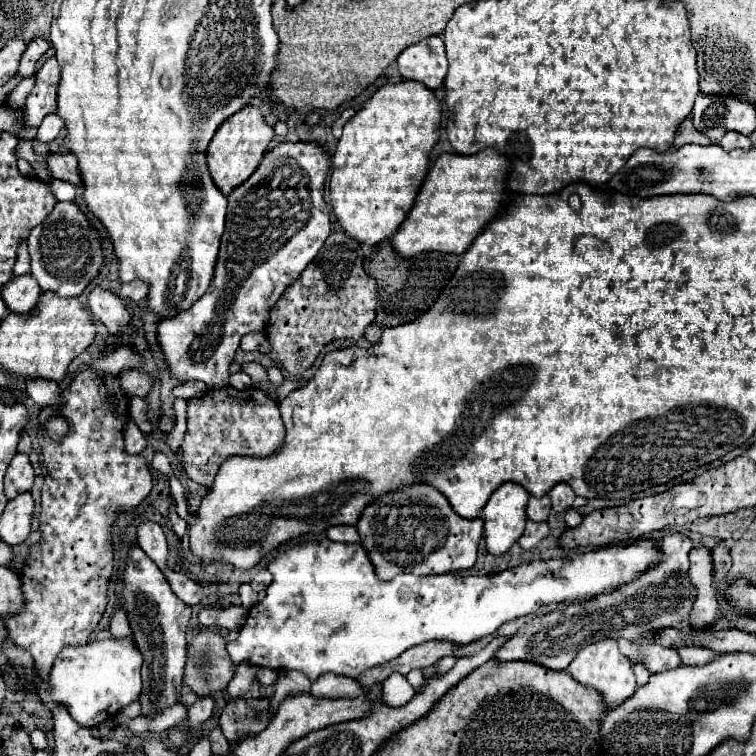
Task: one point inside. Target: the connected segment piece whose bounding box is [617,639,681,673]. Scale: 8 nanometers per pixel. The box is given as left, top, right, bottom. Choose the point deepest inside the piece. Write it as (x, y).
(657, 658)

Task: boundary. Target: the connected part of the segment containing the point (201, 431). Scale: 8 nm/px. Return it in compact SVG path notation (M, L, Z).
M233 387L213 389L203 397L187 399L187 433L181 443L183 471L199 485L209 487L219 465L233 455L271 455L285 437L279 403L261 389L237 391Z

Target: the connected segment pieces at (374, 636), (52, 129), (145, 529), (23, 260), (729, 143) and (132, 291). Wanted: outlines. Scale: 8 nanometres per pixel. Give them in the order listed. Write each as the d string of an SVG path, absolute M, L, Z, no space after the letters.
M329 539L323 541L315 541L315 543L303 543L299 547L289 549L285 555L273 559L267 569L273 575L271 585L267 587L267 595L261 603L257 603L251 611L251 615L247 617L245 625L239 631L239 637L227 645L227 651L231 655L233 663L253 663L259 667L273 667L273 669L295 669L301 671L309 677L309 681L315 681L319 675L323 673L335 673L335 675L345 675L345 677L353 677L357 679L361 673L377 667L377 665L385 665L393 659L397 659L403 651L407 651L409 647L415 647L419 643L431 641L431 639L445 639L445 641L453 641L459 645L469 645L481 637L487 637L491 633L495 633L503 623L525 617L529 613L537 613L547 605L557 605L557 607L565 607L569 603L575 601L589 601L601 593L611 593L613 589L621 589L621 585L635 581L637 577L641 577L641 573L645 573L645 569L651 569L653 565L657 565L657 561L661 561L661 549L659 543L655 539L635 539L627 545L619 543L619 545L611 545L605 549L597 549L597 551L587 551L587 553L579 553L571 559L535 559L535 561L527 561L521 563L513 569L505 569L501 573L493 573L493 575L469 575L469 577L459 577L455 573L441 573L441 575L425 575L425 577L415 577L415 575L397 575L391 581L381 581L373 569L373 563L367 555L367 551L363 549L361 543L335 543Z
M56 114L47 115L38 128L36 139L41 143L49 143L59 135L65 122Z
M143 521L137 527L137 543L159 565L163 573L169 569L167 567L167 539L163 535L161 525L153 521Z
M21 241L19 245L19 253L17 253L17 261L15 261L15 267L13 267L13 274L30 274L30 257L27 255L27 243Z
M725 133L725 137L721 139L721 143L719 143L723 149L727 149L727 151L731 151L731 149L735 149L735 147L739 147L739 149L749 149L751 147L751 139L747 137L747 135L741 135L741 133Z
M131 281L131 283L123 283L119 293L121 299L131 299L131 301L141 301L147 295L147 283L143 281Z

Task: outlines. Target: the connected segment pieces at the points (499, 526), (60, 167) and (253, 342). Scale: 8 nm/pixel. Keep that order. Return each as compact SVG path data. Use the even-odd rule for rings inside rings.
M517 483L501 485L487 501L481 517L485 521L485 543L493 555L503 555L525 529L525 505L529 493Z
M47 151L45 159L47 159L47 169L49 169L51 177L67 181L67 183L73 183L73 185L81 185L81 177L79 177L79 169L77 169L77 159L71 153Z
M263 331L247 333L240 341L240 348L243 349L243 351L257 351L263 341L265 341L265 333L263 333Z

